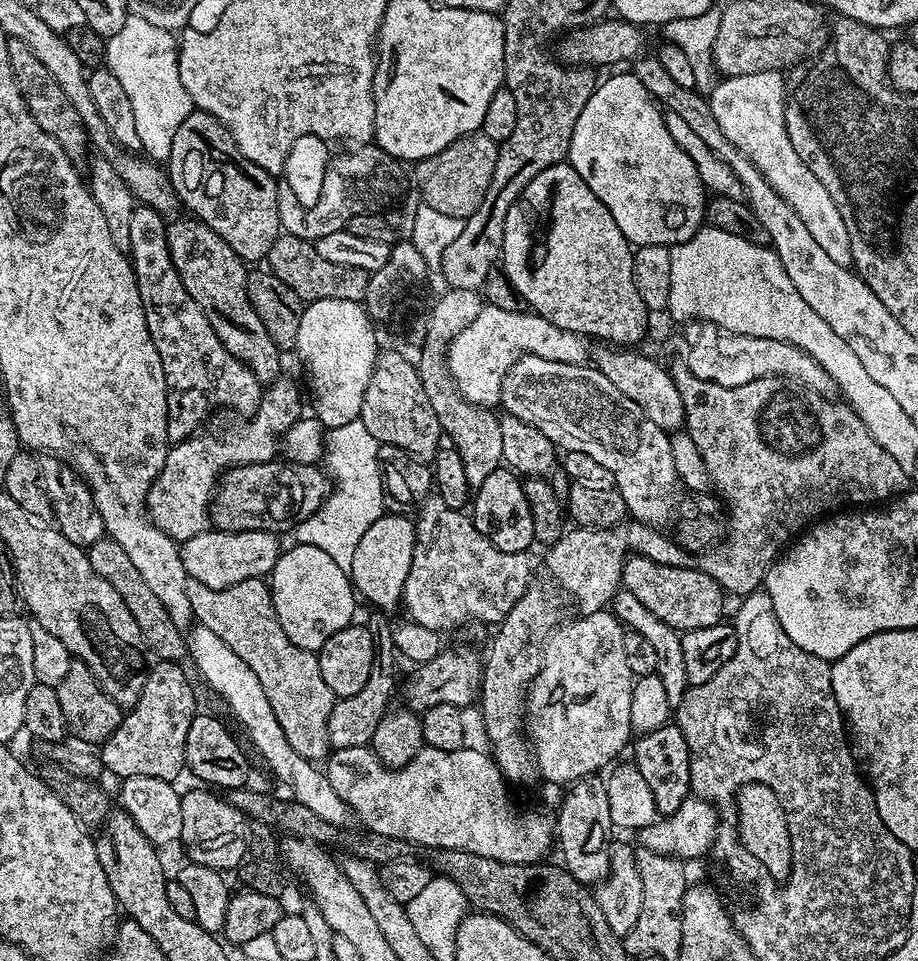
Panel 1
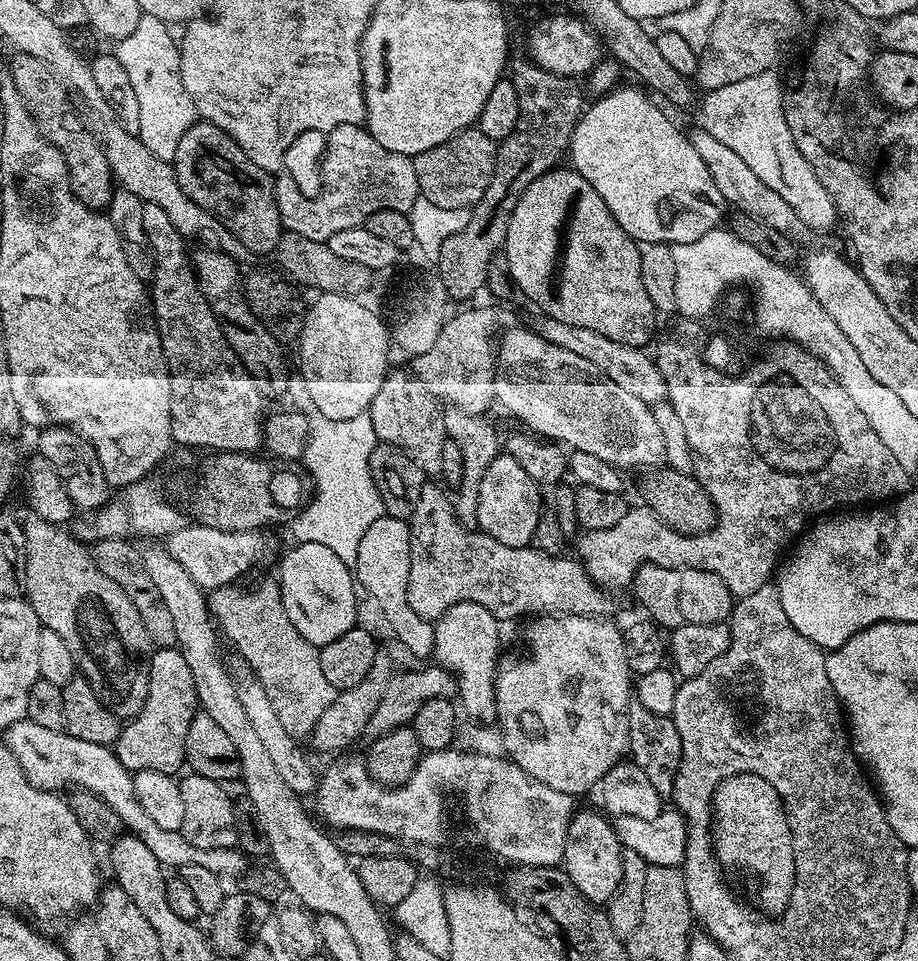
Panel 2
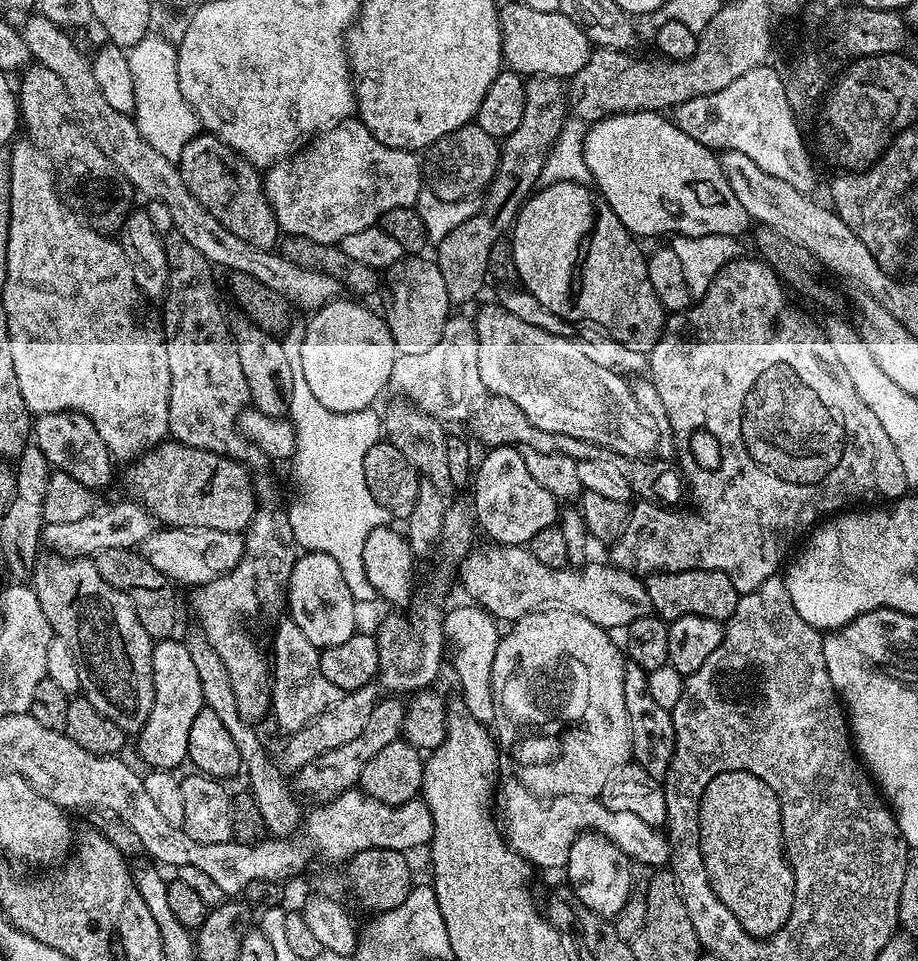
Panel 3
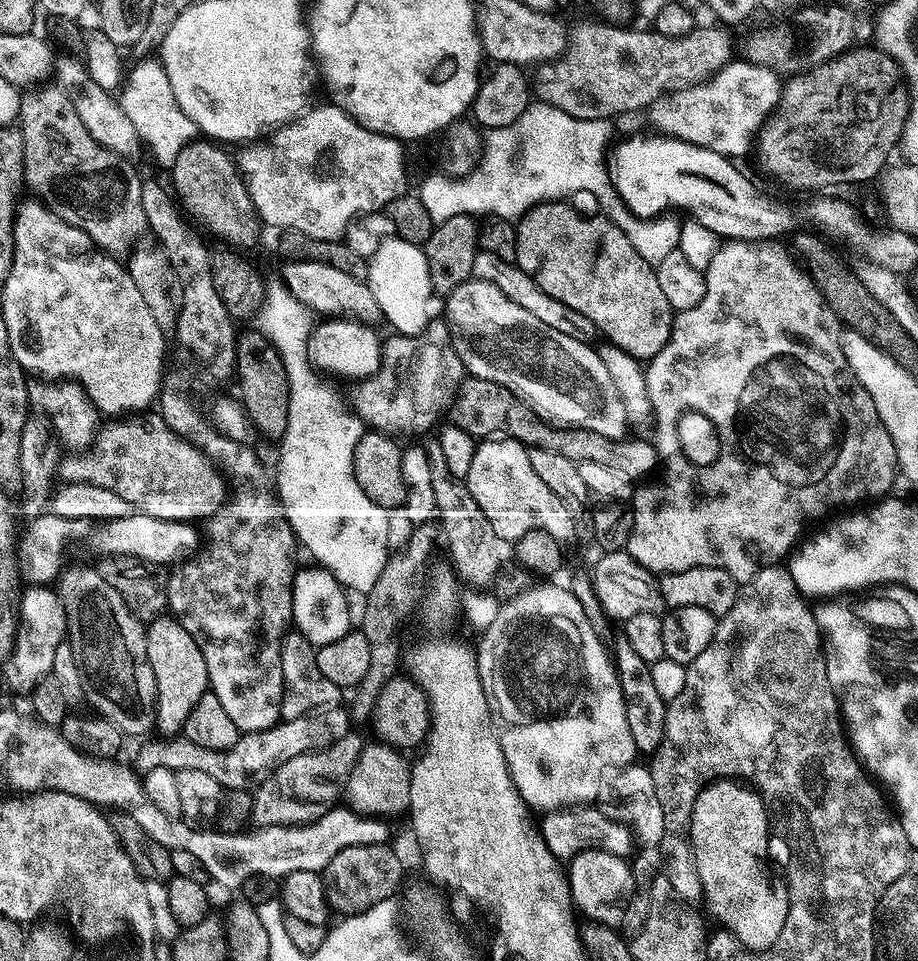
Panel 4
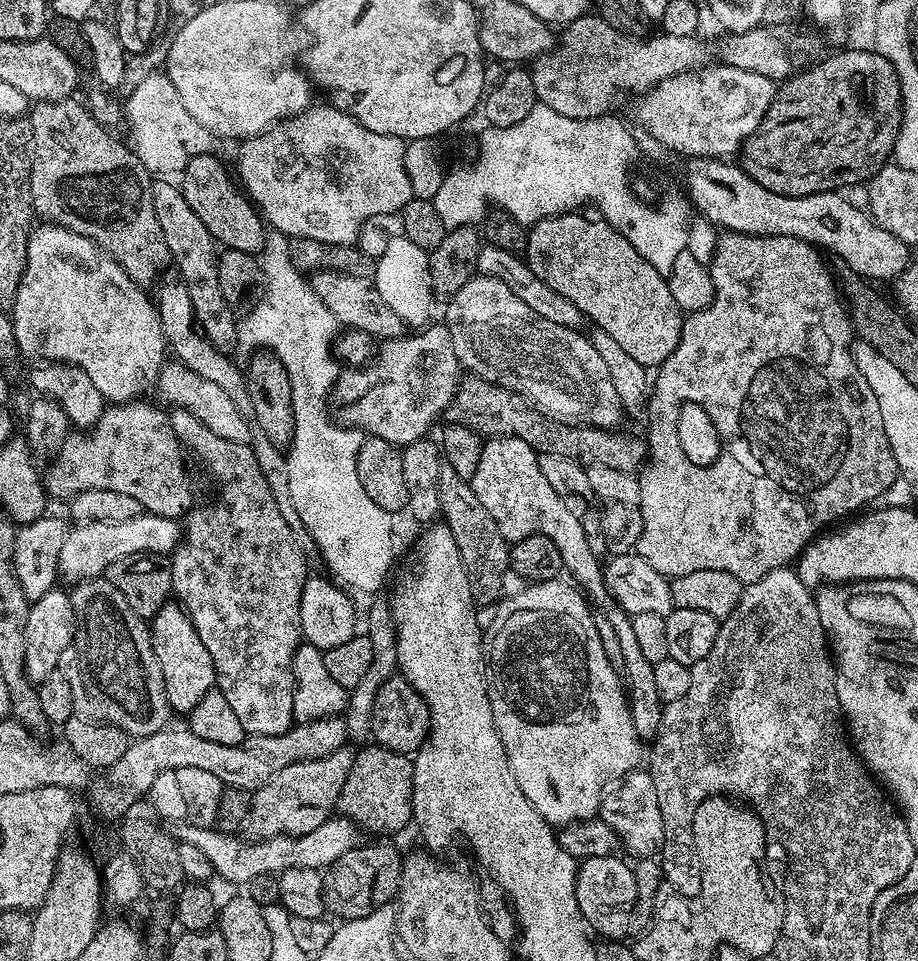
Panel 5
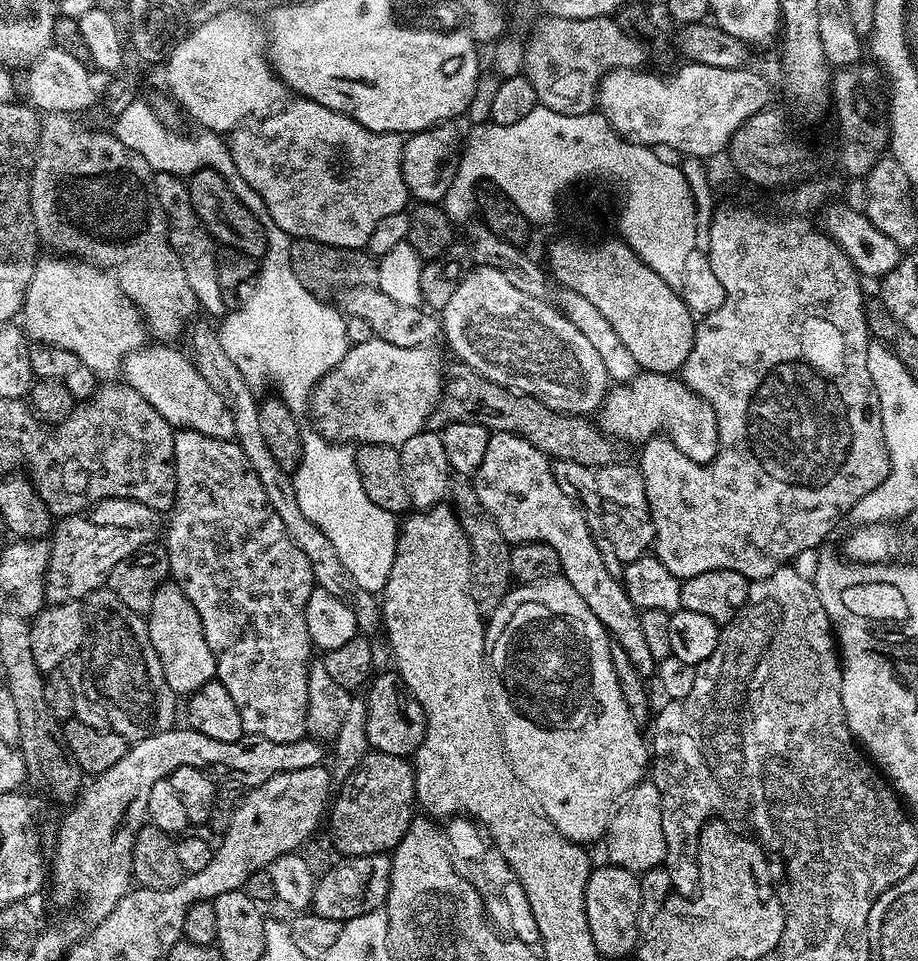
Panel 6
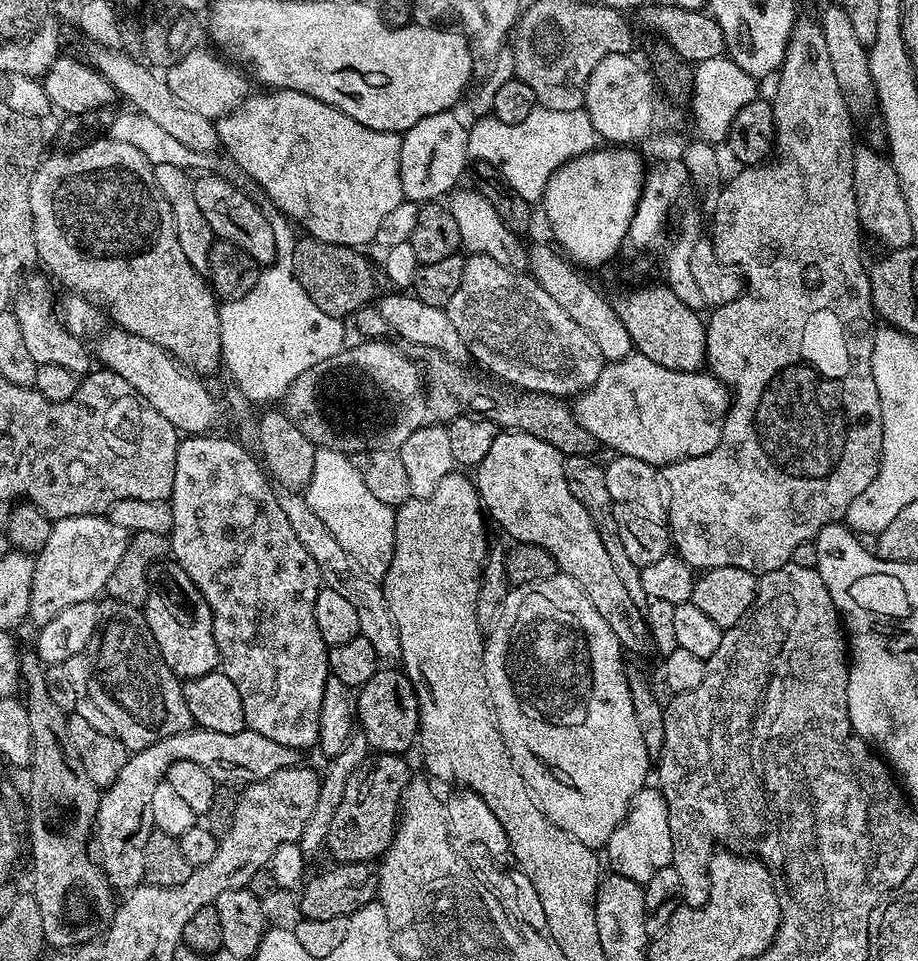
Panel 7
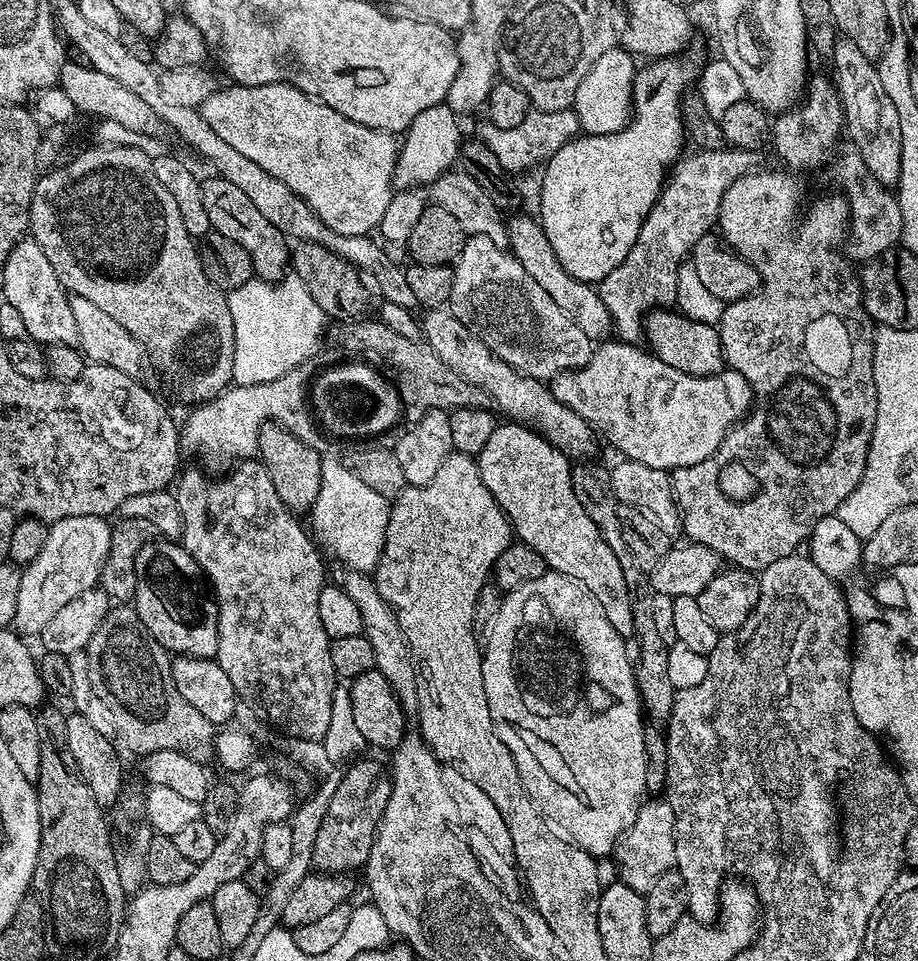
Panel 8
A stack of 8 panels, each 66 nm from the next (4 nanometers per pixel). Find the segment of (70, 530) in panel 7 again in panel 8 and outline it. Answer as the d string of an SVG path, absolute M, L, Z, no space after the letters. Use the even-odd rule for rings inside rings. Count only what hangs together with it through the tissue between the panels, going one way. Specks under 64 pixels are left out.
M67 516L48 529L46 546L20 573L18 606L14 606L11 627L21 637L39 638L46 625L66 602L74 602L78 594L97 587L106 558L112 546L113 525L102 516Z

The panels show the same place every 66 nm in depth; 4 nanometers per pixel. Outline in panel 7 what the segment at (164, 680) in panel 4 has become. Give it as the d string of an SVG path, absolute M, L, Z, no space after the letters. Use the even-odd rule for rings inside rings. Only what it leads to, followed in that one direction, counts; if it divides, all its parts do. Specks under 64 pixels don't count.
M175 562L153 564L148 572L148 597L142 611L166 666L181 681L187 682L220 668L220 652L212 633L212 611L182 566Z

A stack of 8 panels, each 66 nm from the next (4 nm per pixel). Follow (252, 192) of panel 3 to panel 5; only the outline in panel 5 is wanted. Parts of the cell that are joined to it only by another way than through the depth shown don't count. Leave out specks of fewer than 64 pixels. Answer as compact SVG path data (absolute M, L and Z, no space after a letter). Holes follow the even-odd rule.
M210 152L192 156L182 173L184 181L179 181L178 187L183 192L190 210L194 210L206 230L210 230L213 240L234 252L263 253L266 239L265 221L256 205L238 187L237 181L233 177L232 181L227 176L228 168L218 157L219 155Z

